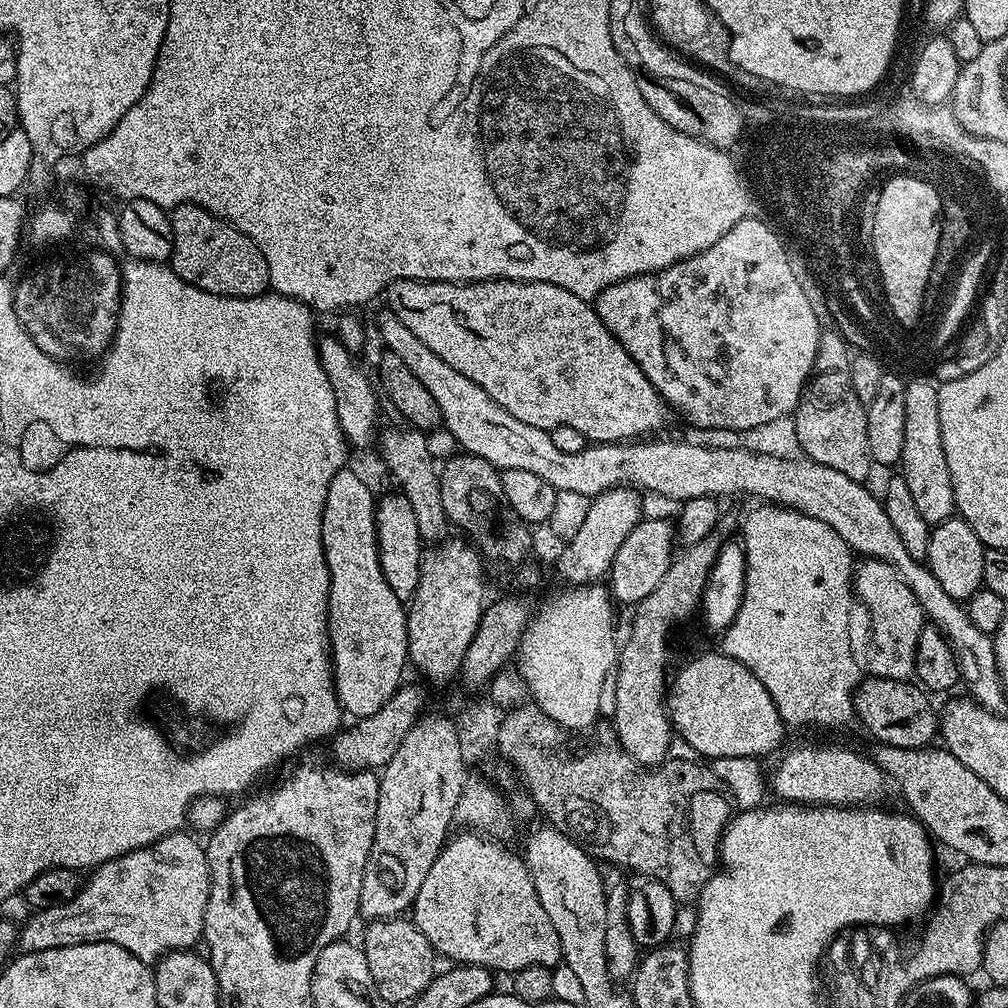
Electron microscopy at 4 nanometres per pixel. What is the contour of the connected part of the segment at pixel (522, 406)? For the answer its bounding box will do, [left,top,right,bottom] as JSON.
[386,280,666,444]

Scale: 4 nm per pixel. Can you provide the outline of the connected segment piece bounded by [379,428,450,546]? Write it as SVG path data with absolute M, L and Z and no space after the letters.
M392 428L384 437L381 435L380 440L380 456L384 459L386 467L392 471L392 480L401 496L404 496L414 510L414 518L418 521L418 530L420 531L420 539L429 545L436 546L441 542L449 539L450 525L446 518L446 510L442 507L442 490L440 489L440 478L438 475L438 464L432 461L432 452L428 449L428 440L423 431L407 430L403 432L400 428Z

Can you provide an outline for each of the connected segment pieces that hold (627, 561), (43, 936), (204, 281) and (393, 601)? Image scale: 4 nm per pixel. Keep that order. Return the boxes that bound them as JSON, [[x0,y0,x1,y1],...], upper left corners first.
[[606,518,674,606],[18,830,212,966],[170,204,269,296],[320,466,409,718]]

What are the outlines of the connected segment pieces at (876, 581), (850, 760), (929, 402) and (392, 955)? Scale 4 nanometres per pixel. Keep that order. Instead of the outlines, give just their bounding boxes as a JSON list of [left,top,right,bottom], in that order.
[[854,558,926,680],[770,748,886,806],[898,379,956,526],[362,918,438,1005]]

